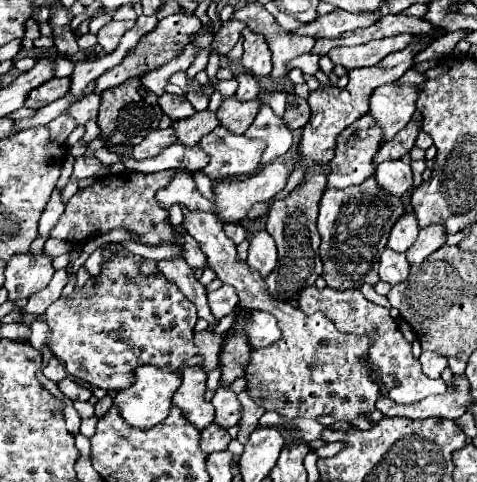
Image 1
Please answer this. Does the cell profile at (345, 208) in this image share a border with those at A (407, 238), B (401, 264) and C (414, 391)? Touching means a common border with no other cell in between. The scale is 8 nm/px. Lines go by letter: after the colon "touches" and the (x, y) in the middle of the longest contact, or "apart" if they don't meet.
A: touches (392, 228)
B: touches (379, 264)
C: touches (341, 289)

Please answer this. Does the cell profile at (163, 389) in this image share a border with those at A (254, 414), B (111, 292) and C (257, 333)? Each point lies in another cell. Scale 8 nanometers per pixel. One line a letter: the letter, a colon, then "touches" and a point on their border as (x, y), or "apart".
A: apart
B: touches (139, 367)
C: apart

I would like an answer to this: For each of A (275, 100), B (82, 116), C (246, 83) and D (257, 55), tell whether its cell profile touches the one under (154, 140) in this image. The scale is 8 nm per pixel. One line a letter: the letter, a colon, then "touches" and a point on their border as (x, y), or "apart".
A: apart
B: apart
C: apart
D: apart

